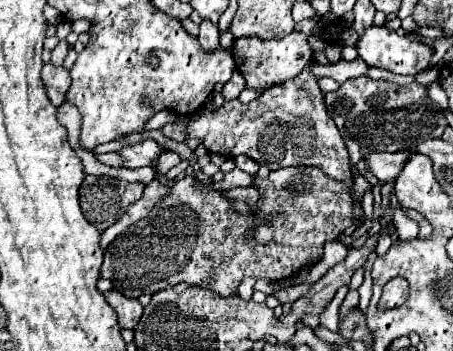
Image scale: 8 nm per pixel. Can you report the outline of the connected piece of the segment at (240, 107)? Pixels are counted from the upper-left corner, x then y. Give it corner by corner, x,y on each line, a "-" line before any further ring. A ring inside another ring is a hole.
305,67
289,85
269,87
263,95
249,105
225,101
223,107
209,111
199,109
189,121
189,137
203,139
203,145
211,153
223,157
247,155
259,165
267,165
271,171
281,167
321,167
331,179
343,181
351,191
349,155
335,123
325,111
323,93
313,77
311,69

